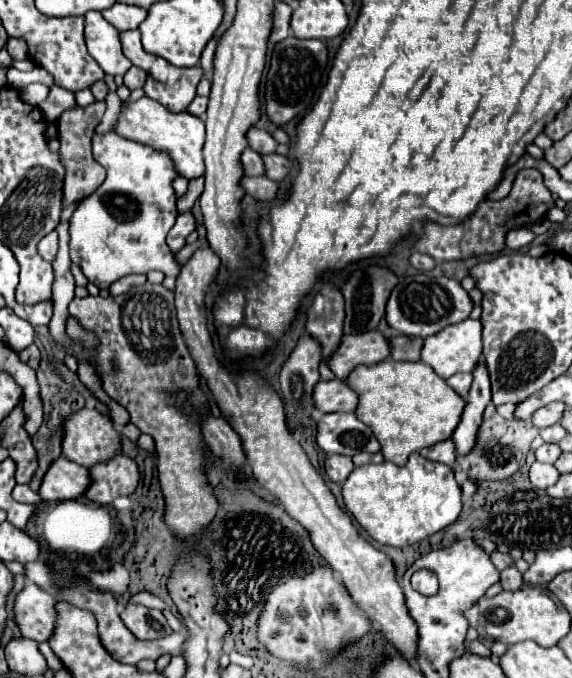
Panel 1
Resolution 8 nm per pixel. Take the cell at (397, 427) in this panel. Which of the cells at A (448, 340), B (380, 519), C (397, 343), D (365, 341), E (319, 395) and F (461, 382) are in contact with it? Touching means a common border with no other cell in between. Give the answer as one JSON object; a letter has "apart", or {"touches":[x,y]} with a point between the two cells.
{"A":{"touches":[433,369]},"B":{"touches":[406,460]},"C":{"touches":[403,360]},"D":{"touches":[365,364]},"E":{"touches":[354,393]},"F":{"touches":[454,390]}}

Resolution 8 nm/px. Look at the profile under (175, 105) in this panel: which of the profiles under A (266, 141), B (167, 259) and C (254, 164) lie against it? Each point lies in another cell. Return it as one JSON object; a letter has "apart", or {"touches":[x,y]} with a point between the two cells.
{"A":"apart","B":"apart","C":"apart"}

